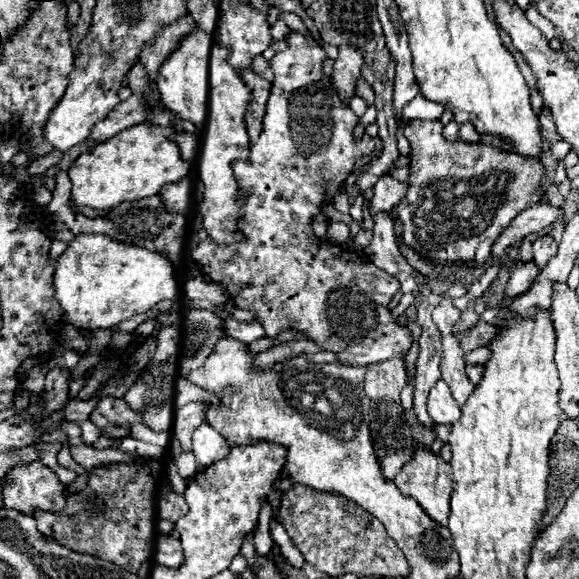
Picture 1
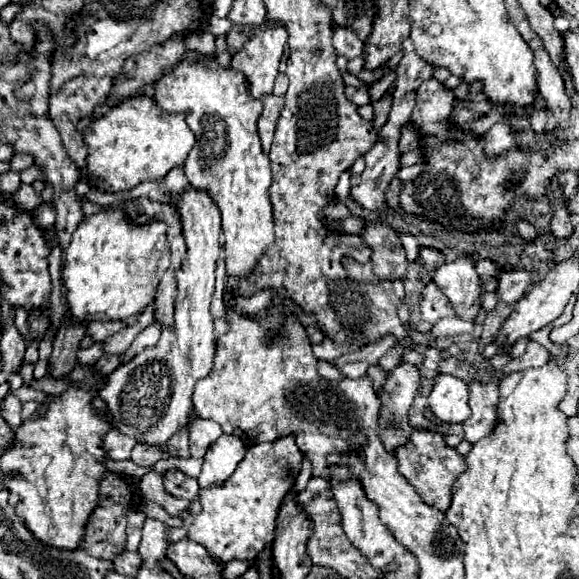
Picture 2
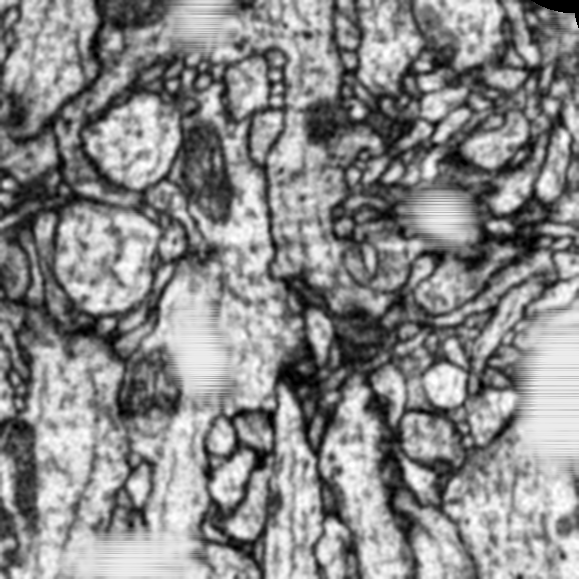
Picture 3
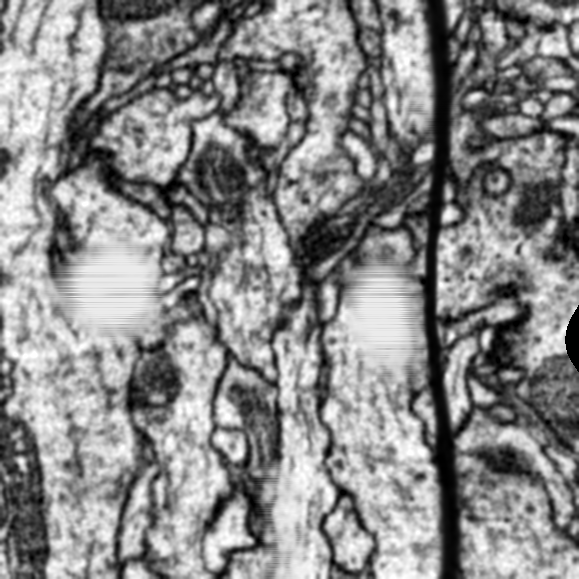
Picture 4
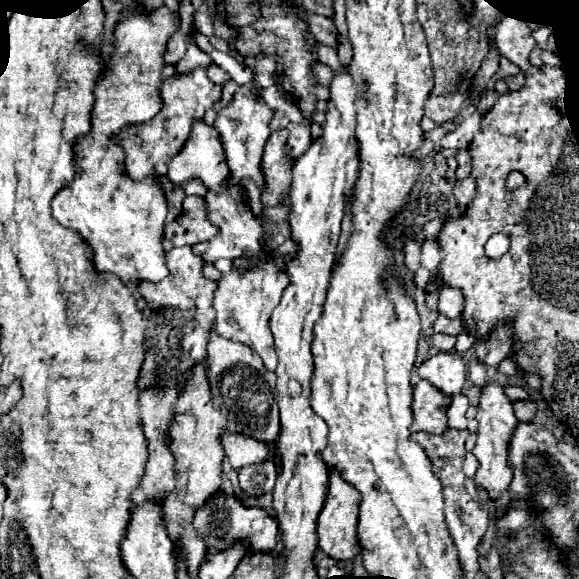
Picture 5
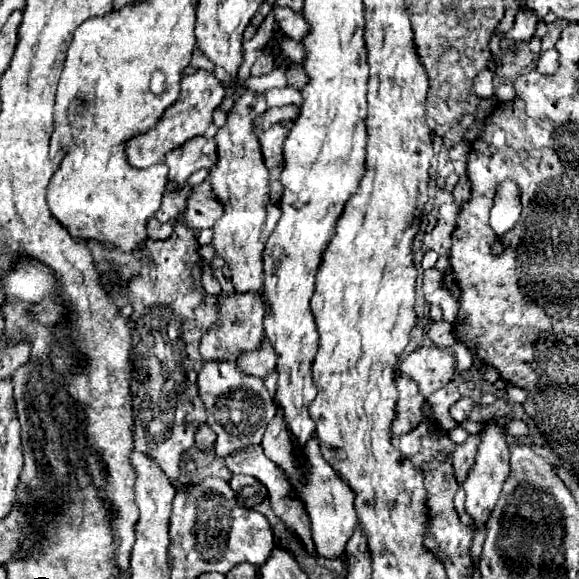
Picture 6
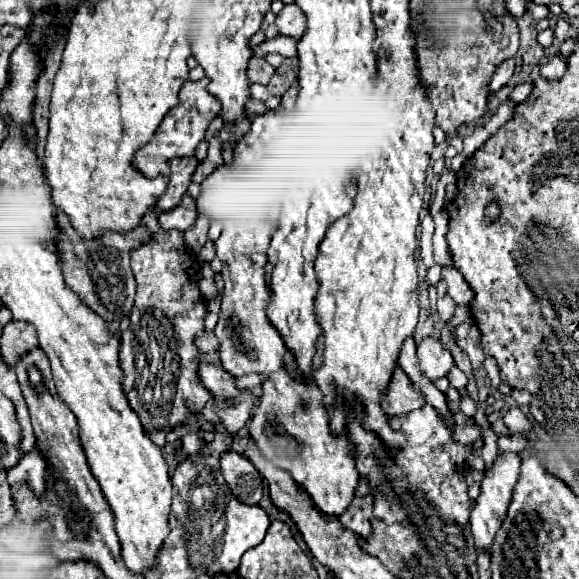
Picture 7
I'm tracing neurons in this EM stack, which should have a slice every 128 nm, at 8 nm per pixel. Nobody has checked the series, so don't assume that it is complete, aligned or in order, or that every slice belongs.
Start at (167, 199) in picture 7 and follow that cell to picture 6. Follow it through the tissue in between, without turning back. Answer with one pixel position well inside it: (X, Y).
(198, 154)

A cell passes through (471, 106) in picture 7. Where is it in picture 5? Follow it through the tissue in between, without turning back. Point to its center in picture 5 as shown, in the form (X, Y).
(459, 44)

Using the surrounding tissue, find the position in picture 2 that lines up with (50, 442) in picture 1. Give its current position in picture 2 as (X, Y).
(38, 434)

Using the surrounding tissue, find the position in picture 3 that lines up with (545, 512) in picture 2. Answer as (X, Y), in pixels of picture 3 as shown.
(539, 517)

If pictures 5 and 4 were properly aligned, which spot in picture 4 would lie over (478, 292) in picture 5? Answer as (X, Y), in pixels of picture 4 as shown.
(448, 293)

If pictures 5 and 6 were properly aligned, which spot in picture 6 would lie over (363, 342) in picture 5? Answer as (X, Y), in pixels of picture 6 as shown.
(353, 336)

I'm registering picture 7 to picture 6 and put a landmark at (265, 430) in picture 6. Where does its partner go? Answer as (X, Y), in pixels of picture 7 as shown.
(261, 421)

